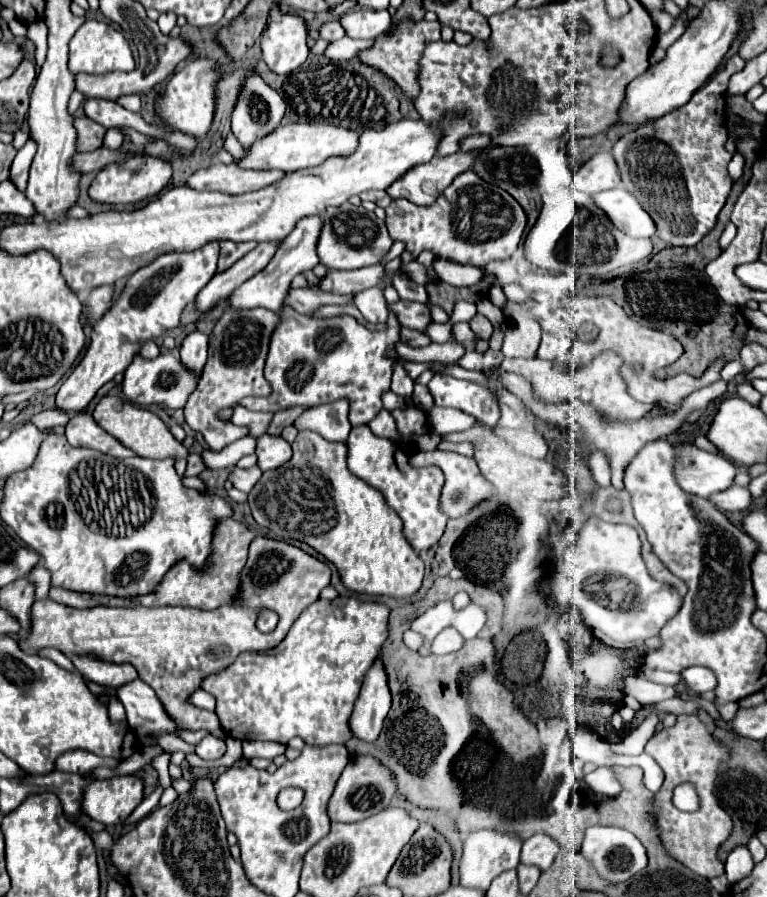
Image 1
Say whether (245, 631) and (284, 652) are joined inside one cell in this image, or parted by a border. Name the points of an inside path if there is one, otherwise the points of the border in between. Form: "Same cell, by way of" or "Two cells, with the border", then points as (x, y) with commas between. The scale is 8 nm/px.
Two cells, with the border (226, 666), (229, 666), (229, 663), (235, 662), (235, 659), (242, 652), (268, 651), (278, 646), (288, 635), (290, 628), (300, 616)

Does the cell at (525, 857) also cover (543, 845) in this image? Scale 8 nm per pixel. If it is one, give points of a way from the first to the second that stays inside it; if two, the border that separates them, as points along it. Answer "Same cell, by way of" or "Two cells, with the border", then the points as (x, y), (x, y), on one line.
Same cell, by way of (527, 857)

